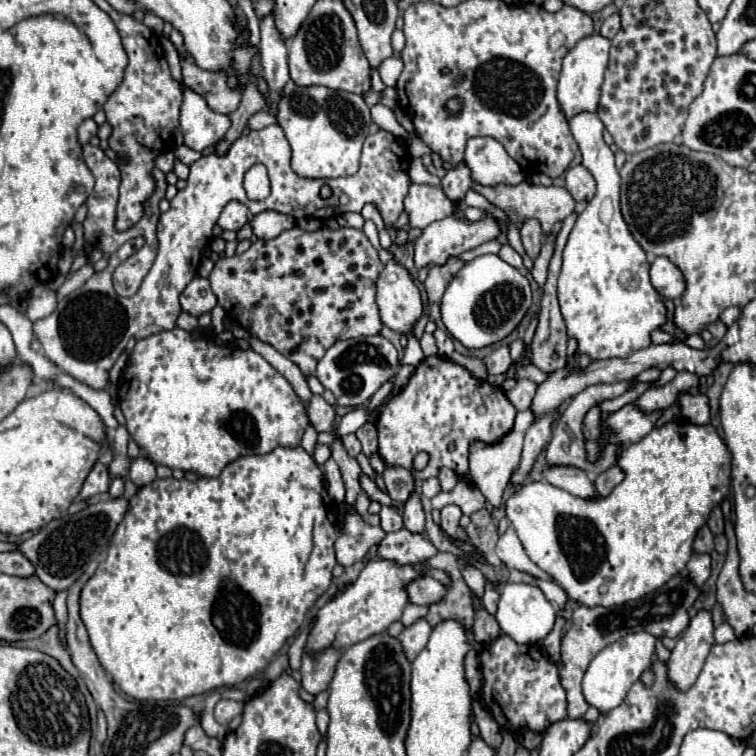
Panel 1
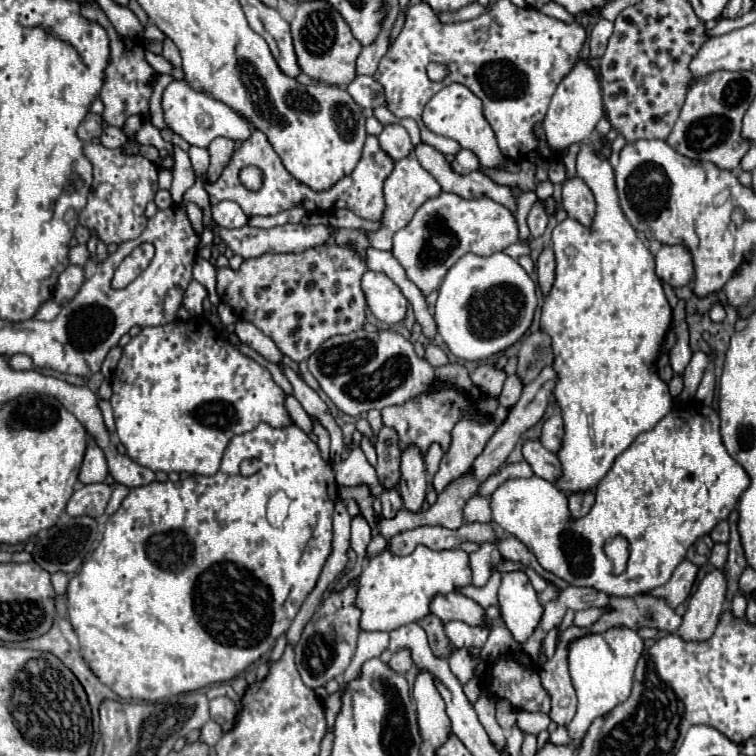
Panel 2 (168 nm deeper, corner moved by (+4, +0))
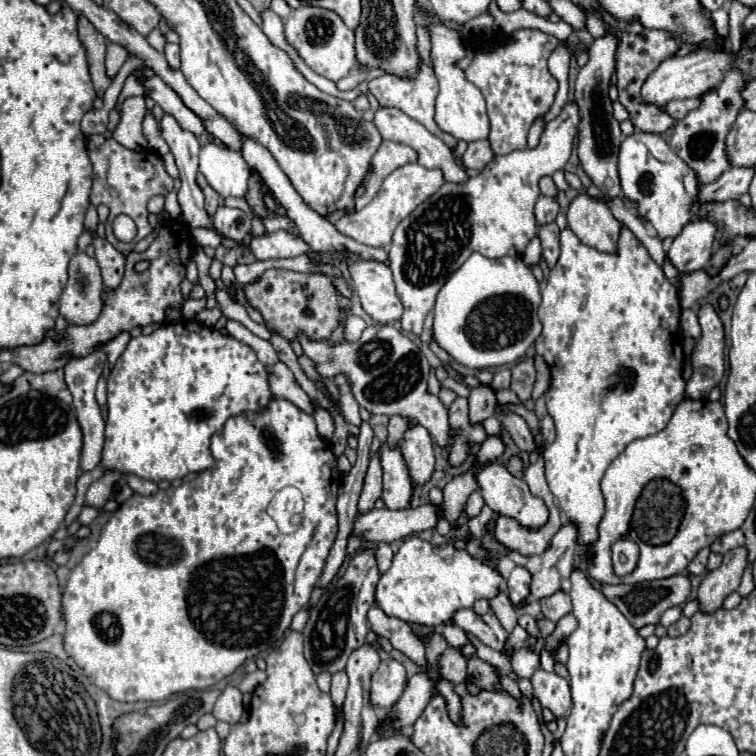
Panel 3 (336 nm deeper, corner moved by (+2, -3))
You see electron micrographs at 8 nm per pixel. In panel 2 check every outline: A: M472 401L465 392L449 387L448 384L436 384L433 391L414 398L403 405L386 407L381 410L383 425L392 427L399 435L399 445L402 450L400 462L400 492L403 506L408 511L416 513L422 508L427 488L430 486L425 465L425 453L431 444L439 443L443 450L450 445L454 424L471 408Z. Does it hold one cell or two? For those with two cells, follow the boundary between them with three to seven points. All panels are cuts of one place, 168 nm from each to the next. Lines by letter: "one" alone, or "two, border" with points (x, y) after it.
A: two, border (402, 450), (412, 443), (424, 454)

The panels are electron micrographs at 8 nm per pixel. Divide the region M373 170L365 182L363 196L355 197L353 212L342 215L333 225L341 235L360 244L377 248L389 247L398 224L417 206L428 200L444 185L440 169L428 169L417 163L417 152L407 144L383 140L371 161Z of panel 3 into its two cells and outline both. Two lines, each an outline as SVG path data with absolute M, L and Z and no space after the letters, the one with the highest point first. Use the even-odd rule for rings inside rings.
M383 140L371 161L370 169L373 170L373 174L365 182L364 195L355 197L353 211L360 211L369 204L384 179L396 168L411 163L417 163L417 152L411 147L407 144Z
M418 163L404 164L384 179L377 194L360 211L342 215L333 225L341 235L348 236L360 244L377 248L389 247L398 224L407 218L417 206L428 200L444 185L440 169L428 169Z

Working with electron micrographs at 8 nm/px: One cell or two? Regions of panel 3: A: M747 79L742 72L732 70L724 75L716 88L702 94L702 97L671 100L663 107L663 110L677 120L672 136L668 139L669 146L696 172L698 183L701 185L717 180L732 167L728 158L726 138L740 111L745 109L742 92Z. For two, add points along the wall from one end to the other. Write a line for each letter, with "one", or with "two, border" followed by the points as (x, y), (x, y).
A: two, border (701, 97), (696, 107), (677, 120)

